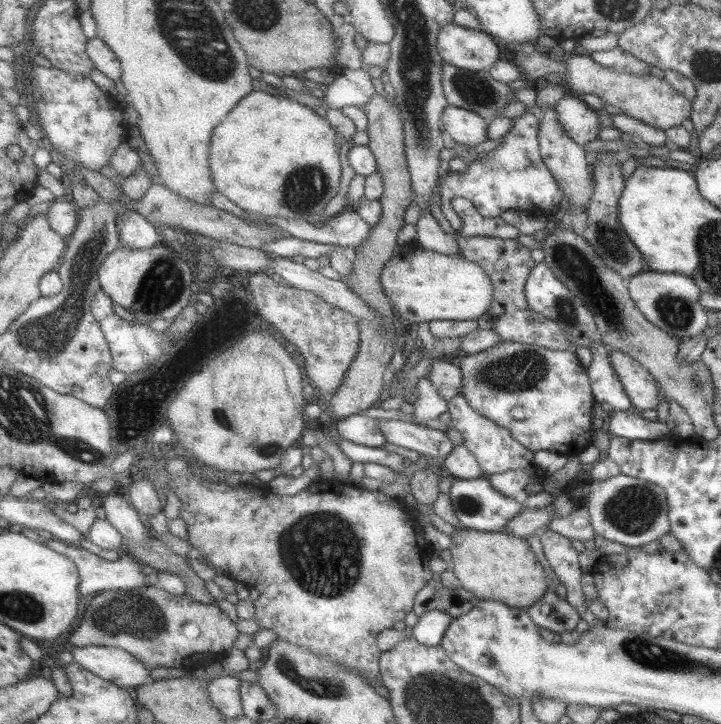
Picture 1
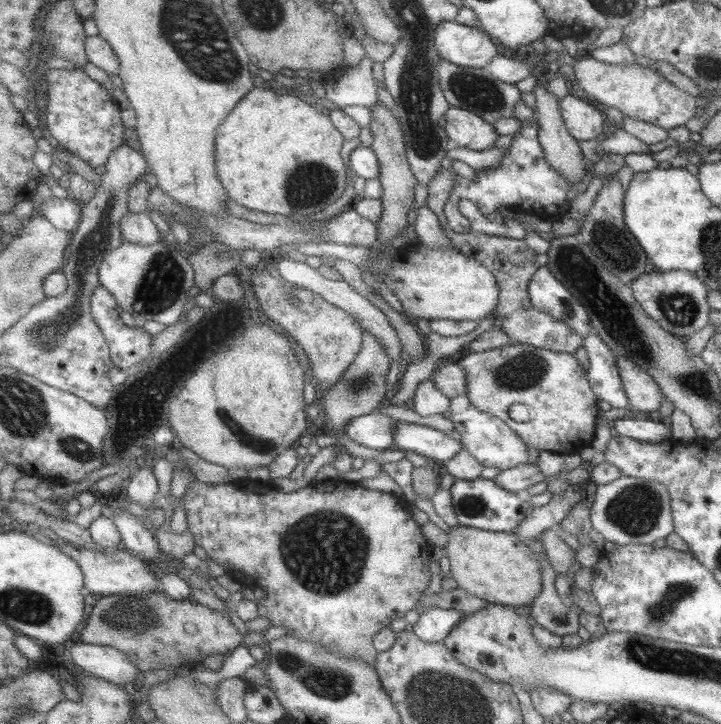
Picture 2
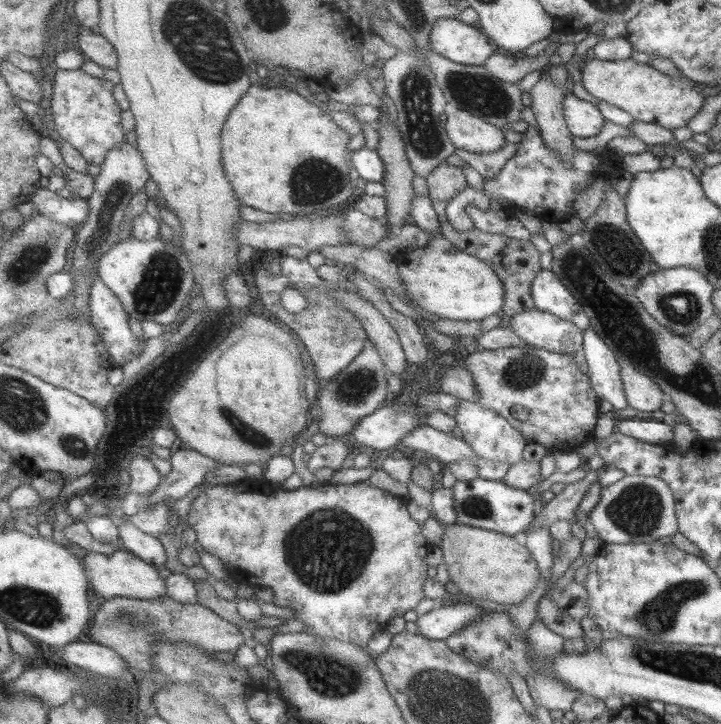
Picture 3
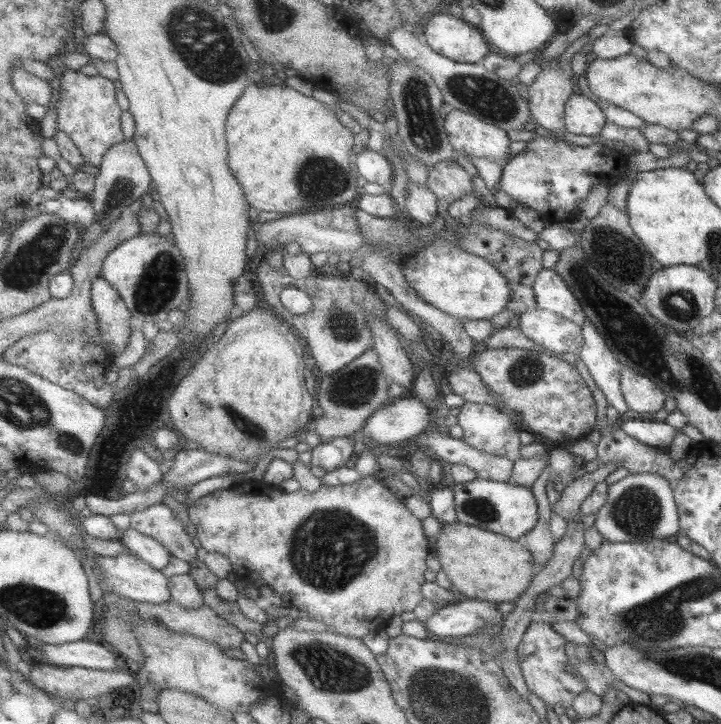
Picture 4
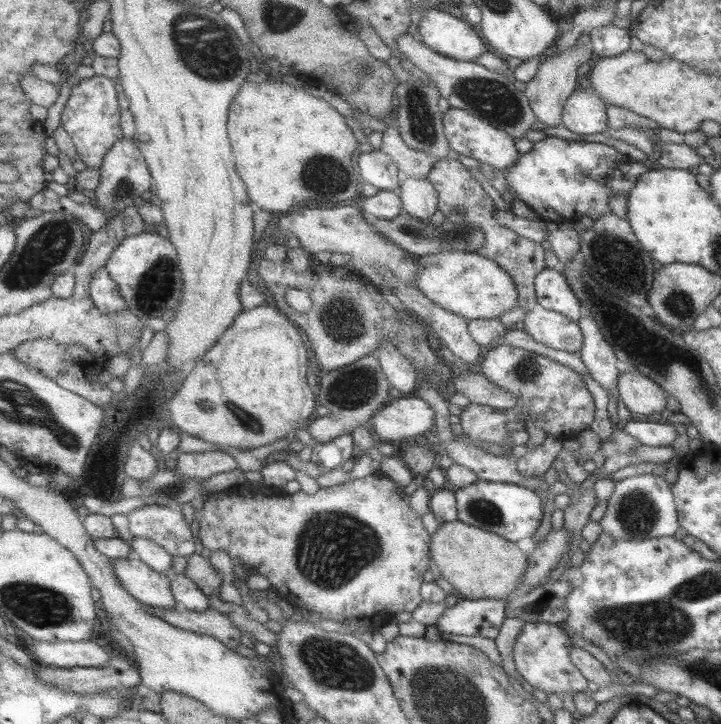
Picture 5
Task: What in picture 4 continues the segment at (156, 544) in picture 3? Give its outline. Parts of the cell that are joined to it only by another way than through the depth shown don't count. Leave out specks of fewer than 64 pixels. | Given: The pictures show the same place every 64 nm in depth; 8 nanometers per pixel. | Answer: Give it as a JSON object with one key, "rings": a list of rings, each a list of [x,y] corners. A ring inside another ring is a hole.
{"rings":[[[131,526],[125,532],[124,544],[128,546],[131,552],[149,562],[152,566],[158,567],[158,570],[164,570],[166,566],[172,566],[172,553],[166,548],[160,540],[140,534]]]}

